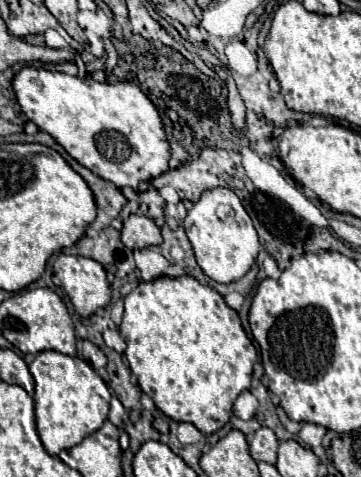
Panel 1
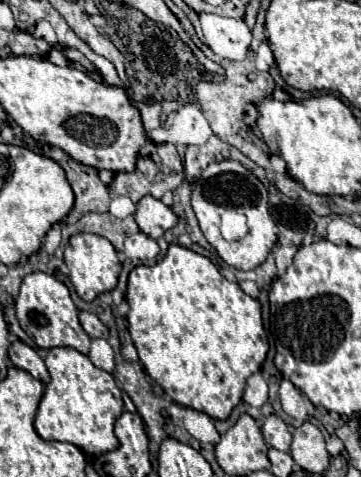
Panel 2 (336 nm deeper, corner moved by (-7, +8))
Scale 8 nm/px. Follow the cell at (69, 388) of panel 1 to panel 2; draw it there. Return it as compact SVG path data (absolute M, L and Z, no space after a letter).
M65 346L49 350L45 364L51 374L51 382L45 386L45 394L37 408L37 434L43 440L75 444L89 456L101 456L103 452L119 448L113 424L123 412L123 398L113 376L97 368L85 354Z

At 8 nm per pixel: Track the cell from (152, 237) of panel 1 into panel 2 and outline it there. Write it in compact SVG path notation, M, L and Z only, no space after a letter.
M143 196L137 202L137 212L135 212L135 222L151 238L163 236L165 230L173 228L177 224L177 216L169 206L165 206L161 200L153 196Z

